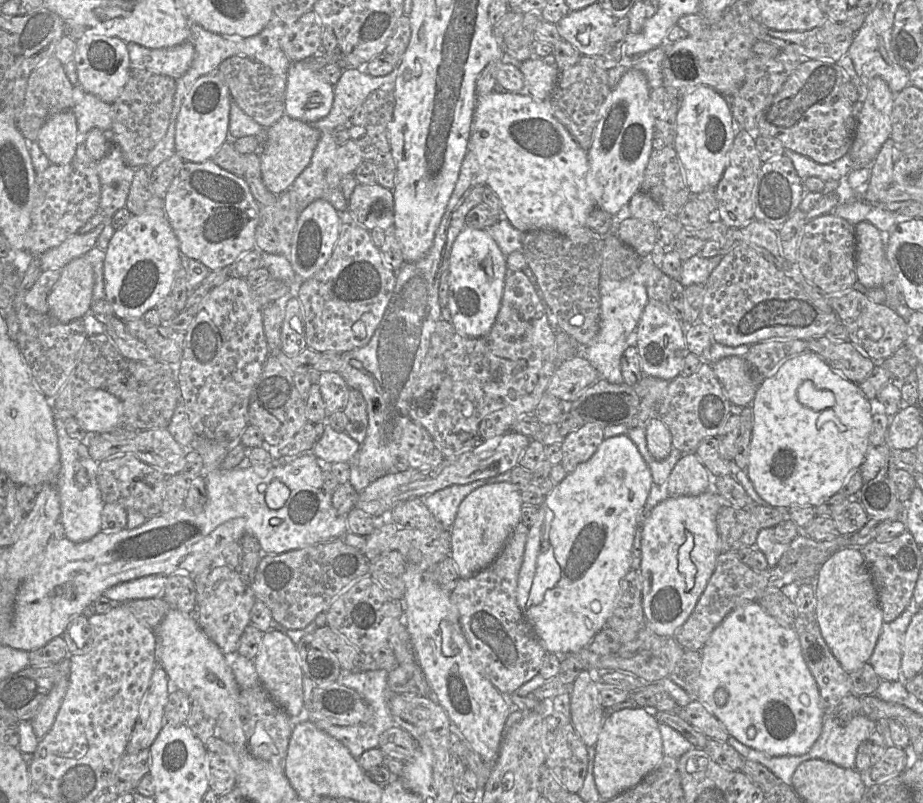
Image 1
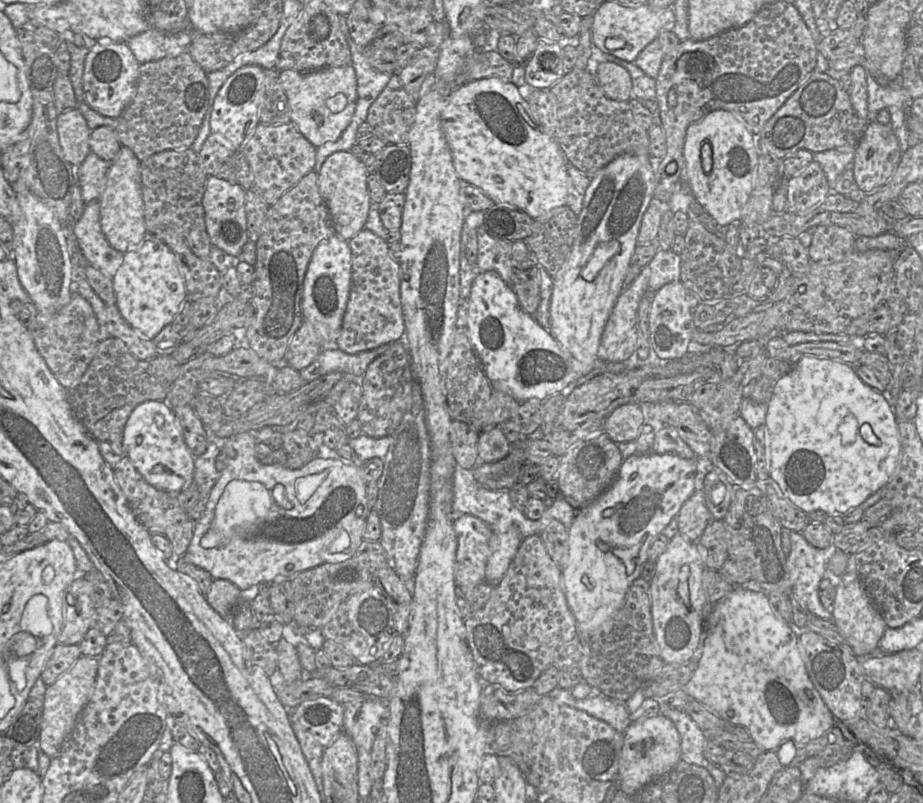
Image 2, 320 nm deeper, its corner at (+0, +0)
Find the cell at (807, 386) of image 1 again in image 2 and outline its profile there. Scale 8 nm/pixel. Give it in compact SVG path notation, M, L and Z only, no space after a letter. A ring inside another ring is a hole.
M813 356L802 357L795 366L780 377L773 386L767 403L766 426L771 439L770 478L777 482L783 494L799 509L806 513L822 510L826 514L844 514L860 506L871 494L884 487L893 477L900 463L901 441L897 419L892 406L875 389L865 384L857 375L855 368L845 362ZM868 423L877 436L877 444L871 444L859 433L859 426Z

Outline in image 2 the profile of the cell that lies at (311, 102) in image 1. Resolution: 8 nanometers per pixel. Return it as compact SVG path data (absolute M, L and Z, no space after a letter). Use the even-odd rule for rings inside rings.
M352 65L330 66L314 71L279 71L279 80L291 108L291 122L317 148L340 138L350 124L357 102L357 79Z

